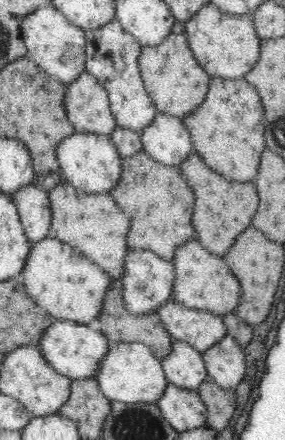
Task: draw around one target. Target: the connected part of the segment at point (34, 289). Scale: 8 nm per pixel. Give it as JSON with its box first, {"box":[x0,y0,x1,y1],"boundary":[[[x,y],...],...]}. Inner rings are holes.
{"box":[19,234,116,325],"boundary":[[[52,234],[31,245],[19,277],[28,295],[51,316],[82,325],[98,318],[106,291],[116,283],[109,273],[88,256]]]}

